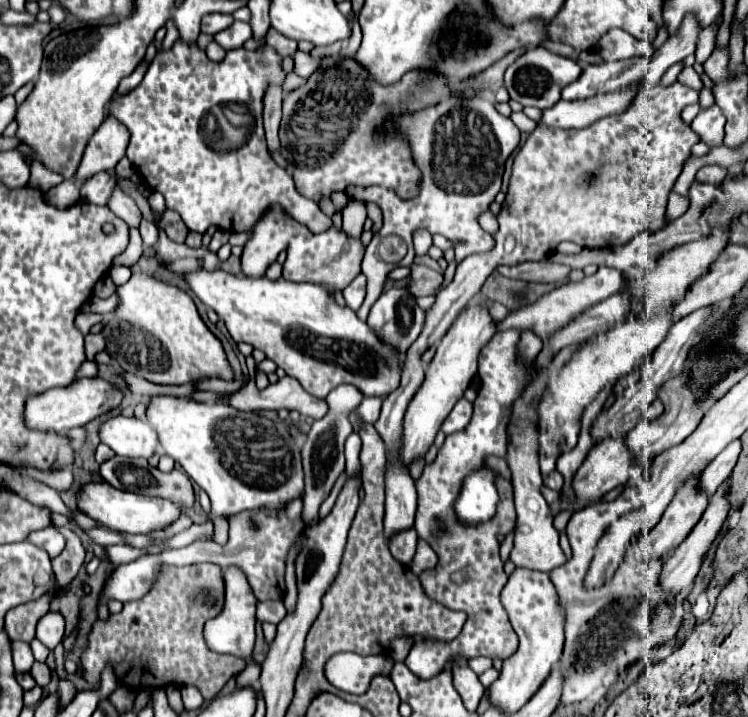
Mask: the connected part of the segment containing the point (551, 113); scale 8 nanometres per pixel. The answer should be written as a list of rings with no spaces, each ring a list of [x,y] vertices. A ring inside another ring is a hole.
[[[627,88],[627,92],[607,92],[607,96],[591,96],[591,100],[565,102],[559,100],[555,108],[543,110],[541,122],[551,128],[587,128],[595,120],[623,112],[641,88]]]

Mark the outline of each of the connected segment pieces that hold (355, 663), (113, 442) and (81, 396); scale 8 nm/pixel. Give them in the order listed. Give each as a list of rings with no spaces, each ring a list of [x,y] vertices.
[[[335,654],[325,664],[325,676],[336,688],[363,694],[373,676],[389,676],[393,660],[389,654],[359,656],[359,654]]]
[[[115,416],[101,424],[99,438],[107,444],[115,454],[129,458],[151,458],[153,452],[159,450],[155,430],[137,418]]]
[[[81,378],[77,382],[71,382],[67,388],[51,388],[47,392],[41,392],[41,396],[31,396],[31,400],[25,404],[23,418],[31,430],[63,434],[75,426],[85,426],[89,420],[109,412],[111,408],[117,408],[119,404],[121,392],[117,388],[109,386],[101,378]]]

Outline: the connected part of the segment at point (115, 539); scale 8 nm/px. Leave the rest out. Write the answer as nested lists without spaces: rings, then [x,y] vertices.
[[[99,526],[99,528],[95,528],[95,530],[89,530],[87,534],[91,536],[91,540],[93,540],[95,544],[101,544],[101,546],[125,544],[125,542],[123,542],[123,538],[121,538],[117,532],[113,532],[113,530],[107,530],[105,526]]]

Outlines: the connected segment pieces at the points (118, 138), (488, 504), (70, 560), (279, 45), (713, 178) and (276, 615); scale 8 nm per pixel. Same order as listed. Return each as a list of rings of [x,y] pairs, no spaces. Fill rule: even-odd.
[[[105,118],[105,122],[91,136],[91,140],[85,148],[85,154],[77,168],[75,180],[81,184],[99,172],[107,172],[107,170],[115,168],[117,162],[125,156],[127,144],[129,144],[127,128],[113,118]]]
[[[483,468],[465,478],[459,500],[455,502],[455,512],[465,524],[483,522],[495,514],[499,500],[501,496],[495,488],[495,470]]]
[[[59,528],[65,536],[65,550],[61,556],[53,558],[53,572],[55,572],[55,586],[63,588],[67,586],[79,572],[79,566],[85,560],[85,548],[79,540],[79,536],[71,528]]]
[[[269,28],[269,32],[267,32],[267,46],[275,48],[275,52],[279,52],[279,56],[283,56],[283,58],[295,54],[295,50],[297,50],[297,42],[295,40],[285,38],[283,34],[275,32],[273,28]]]
[[[703,166],[697,172],[697,180],[699,182],[709,182],[713,186],[719,186],[725,176],[727,176],[727,170],[723,166]]]
[[[259,602],[257,604],[257,620],[279,624],[285,616],[285,606],[279,602]]]

